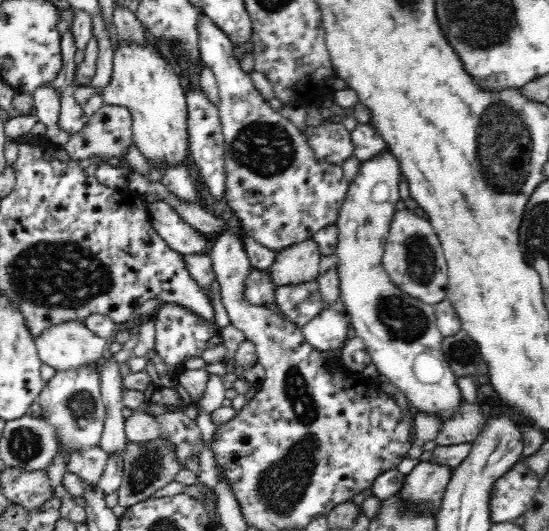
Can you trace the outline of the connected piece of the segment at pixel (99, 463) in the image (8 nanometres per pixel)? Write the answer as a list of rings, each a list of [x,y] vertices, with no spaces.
[[[99,445],[70,449],[67,471],[79,475],[85,483],[99,483],[108,461],[108,454]]]

